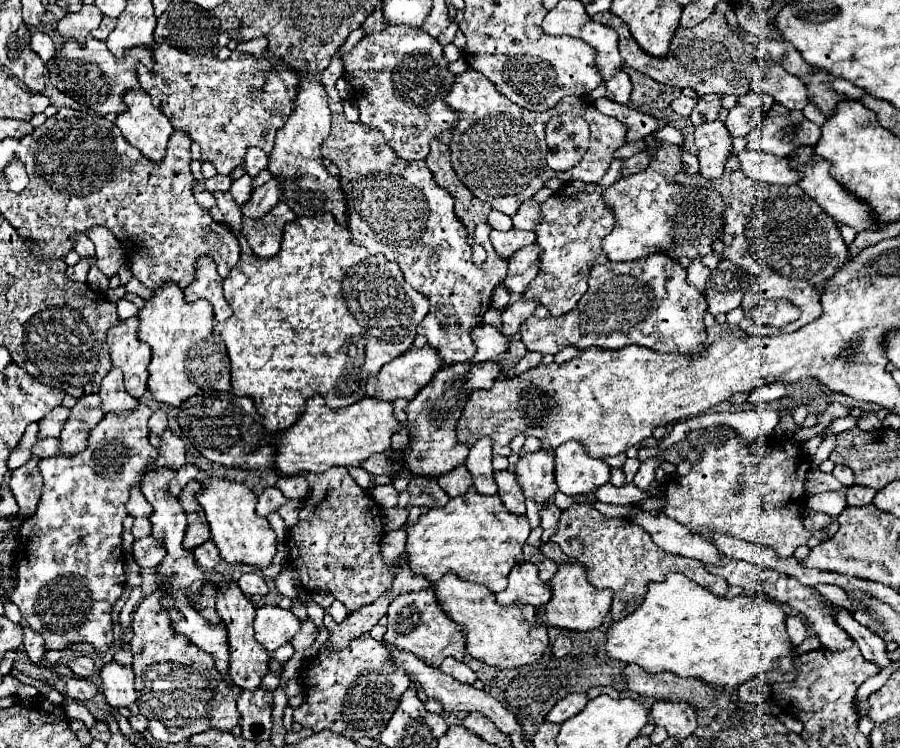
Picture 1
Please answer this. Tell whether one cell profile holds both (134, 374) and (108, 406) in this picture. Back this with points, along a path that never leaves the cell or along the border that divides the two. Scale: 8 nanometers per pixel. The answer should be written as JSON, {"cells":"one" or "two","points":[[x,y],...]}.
{"cells":"two","points":[[112,367],[117,367],[122,370],[122,375],[124,375],[125,390],[129,392],[129,394],[133,396],[133,398],[139,400]]}

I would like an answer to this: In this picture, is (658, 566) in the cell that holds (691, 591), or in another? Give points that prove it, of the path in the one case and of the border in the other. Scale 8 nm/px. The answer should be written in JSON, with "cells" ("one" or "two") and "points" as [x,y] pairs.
{"cells":"two","points":[[647,592],[647,584],[650,581],[663,581],[670,573],[681,573],[697,582],[699,586],[706,588],[711,594],[719,596]]}

